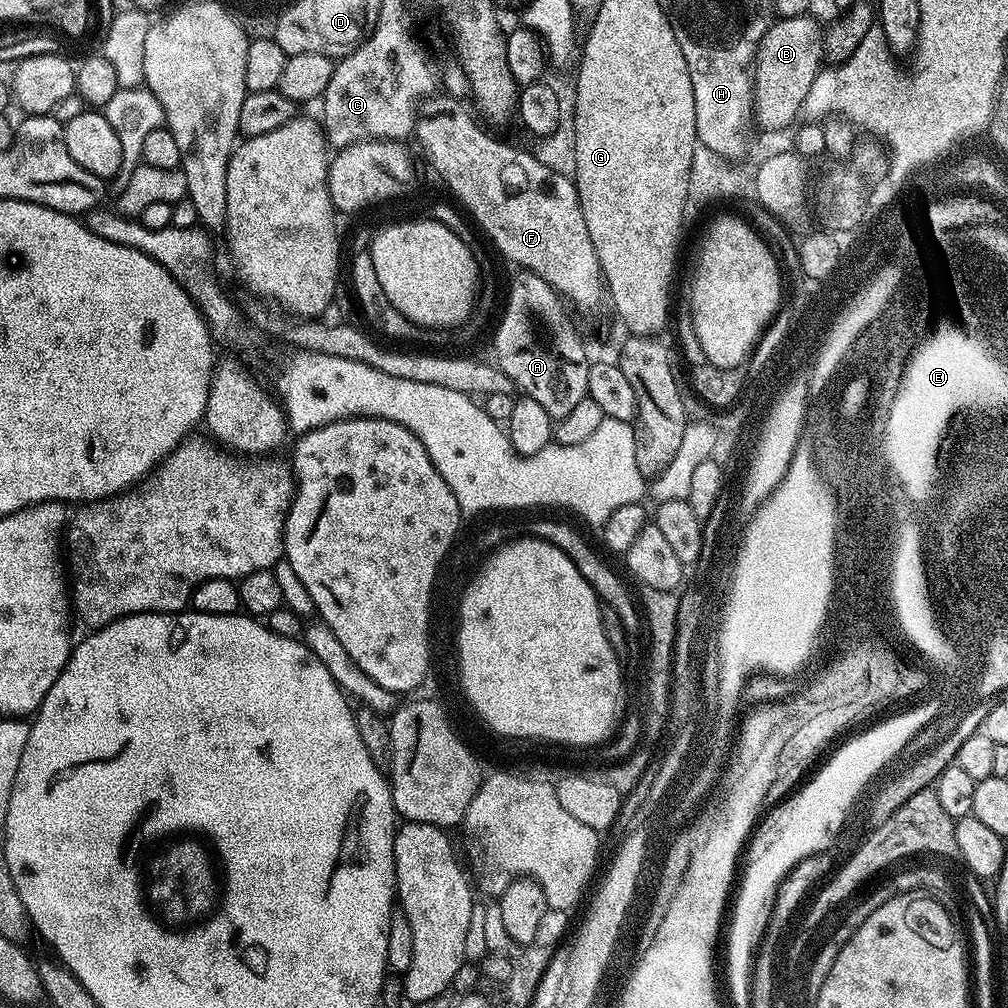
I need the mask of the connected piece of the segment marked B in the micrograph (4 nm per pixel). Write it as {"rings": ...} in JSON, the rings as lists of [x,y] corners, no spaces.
{"rings":[[[811,15],[777,19],[766,30],[754,61],[754,120],[768,132],[791,129],[822,67],[822,24]]]}

